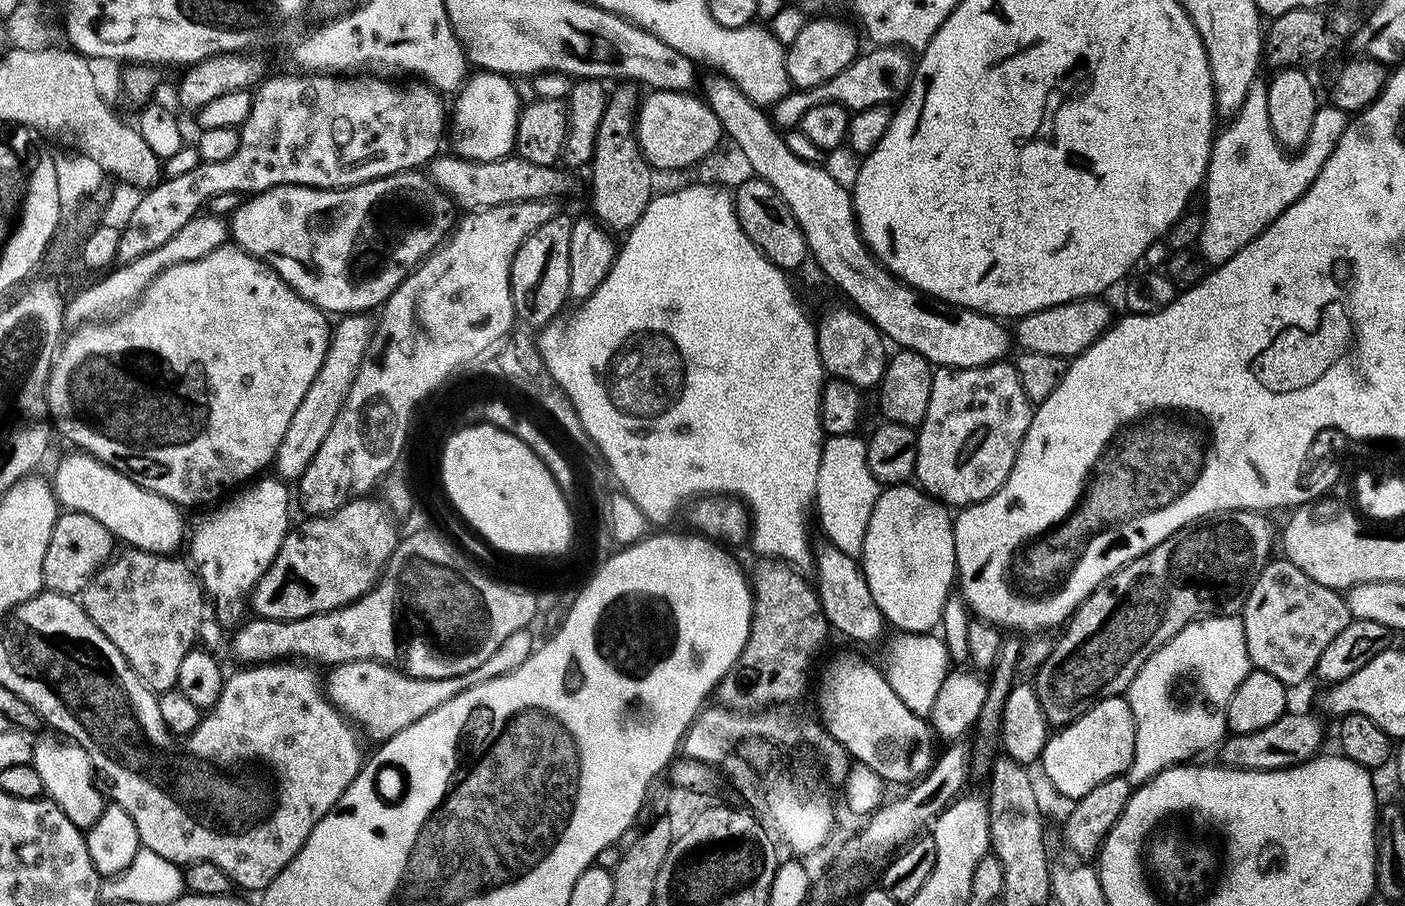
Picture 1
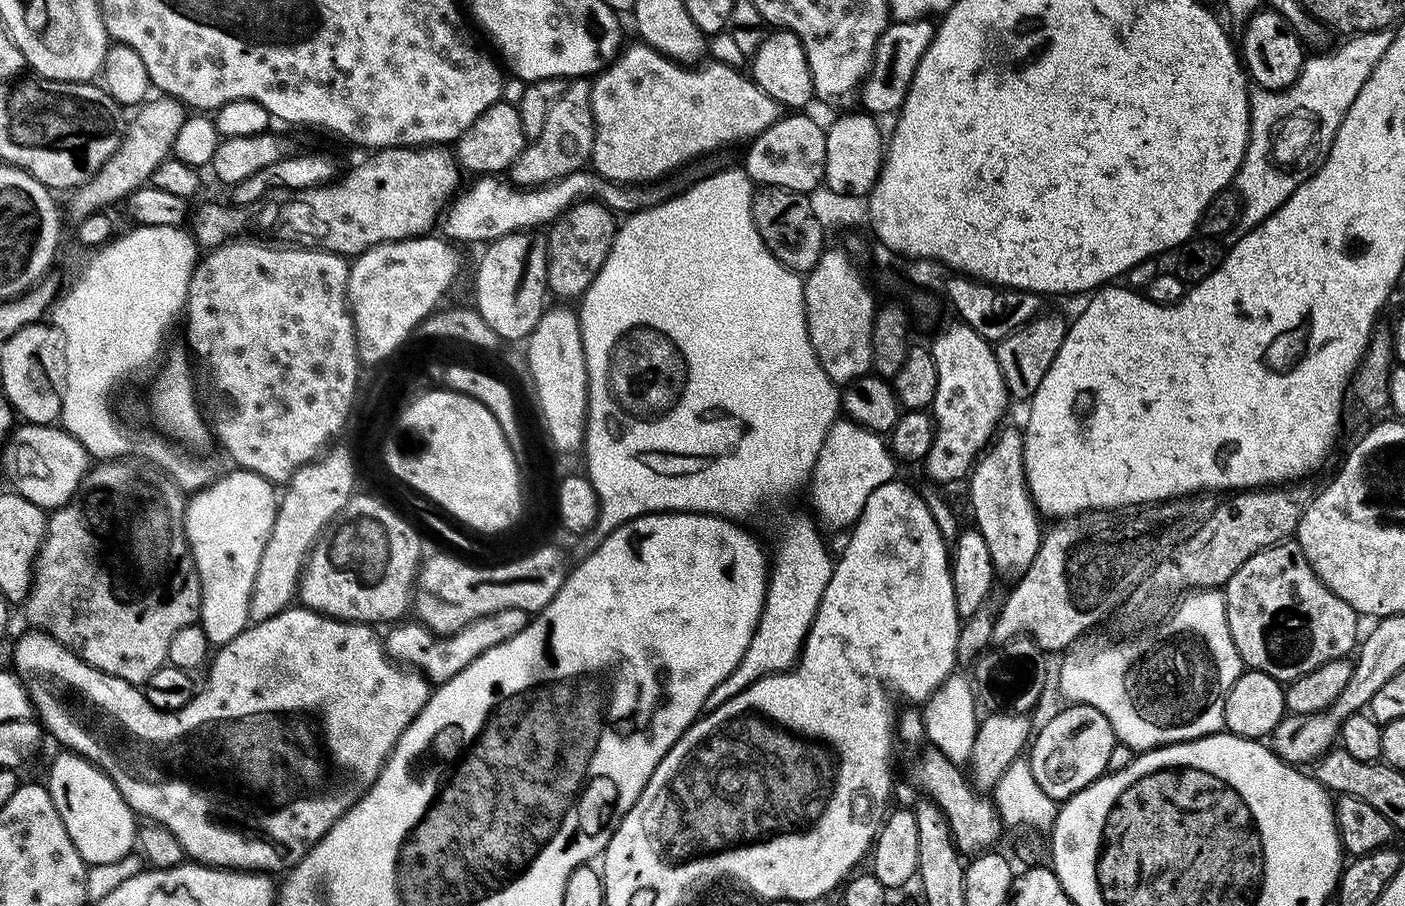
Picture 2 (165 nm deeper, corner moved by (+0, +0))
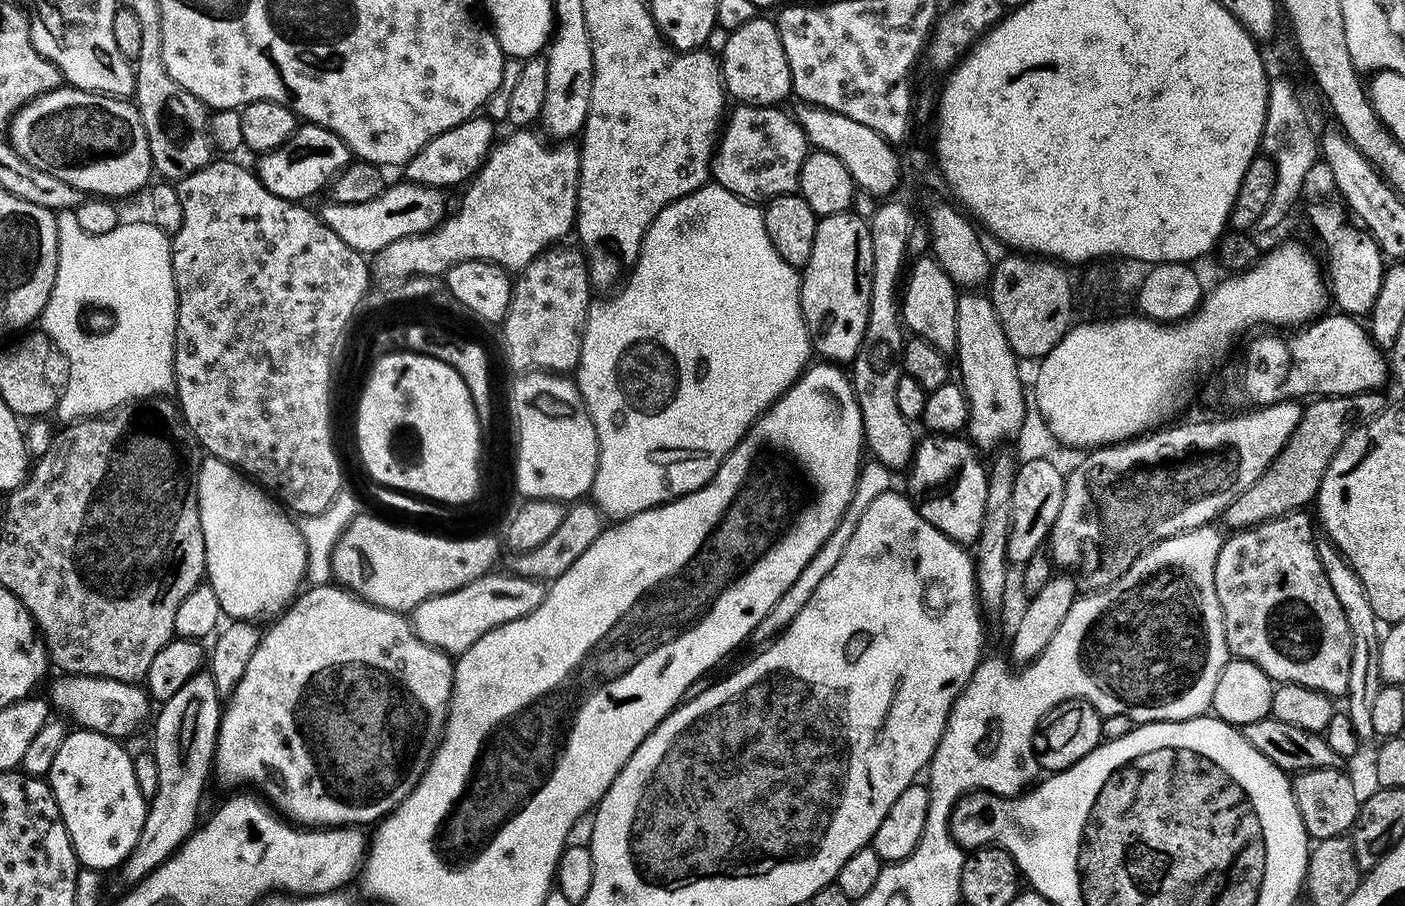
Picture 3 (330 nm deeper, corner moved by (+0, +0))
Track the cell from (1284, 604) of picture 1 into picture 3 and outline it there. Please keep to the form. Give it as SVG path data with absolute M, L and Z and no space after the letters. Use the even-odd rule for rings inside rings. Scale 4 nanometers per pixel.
M1304 510L1299 512L1288 512L1284 516L1276 516L1273 520L1267 520L1266 522L1262 522L1261 524L1257 524L1251 528L1241 528L1239 530L1233 531L1231 535L1229 535L1232 537L1230 537L1229 540L1227 537L1227 539L1221 543L1218 554L1216 555L1216 561L1214 562L1214 590L1218 594L1218 602L1220 603L1220 609L1222 610L1222 622L1224 623L1224 633L1226 634L1226 646L1228 647L1229 653L1231 653L1235 659L1245 660L1246 662L1254 662L1254 666L1258 666L1260 669L1262 669L1262 671L1265 672L1273 682L1279 682L1280 684L1301 684L1307 688L1313 688L1319 692L1324 692L1327 696L1340 698L1345 695L1347 690L1347 682L1349 681L1351 650L1350 629L1347 626L1346 614L1343 613L1342 605L1340 602L1338 602L1337 595L1335 595L1334 591L1331 590L1330 583L1327 582L1326 574L1323 573L1322 562L1319 561L1319 556L1316 553L1317 541L1314 539L1314 537L1312 538L1312 524L1314 528L1314 520L1311 515L1308 517L1308 514L1309 513Z

